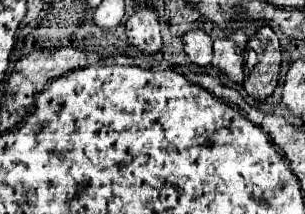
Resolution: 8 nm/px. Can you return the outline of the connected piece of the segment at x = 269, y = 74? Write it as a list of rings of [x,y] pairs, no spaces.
[[[262,27],[250,39],[248,47],[256,53],[258,61],[254,67],[244,67],[246,73],[244,89],[254,101],[266,101],[274,93],[280,77],[280,63],[282,63],[280,43],[270,27]]]

